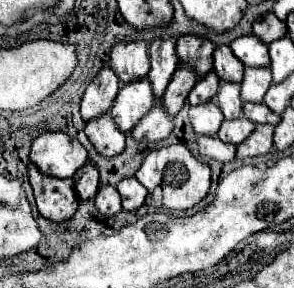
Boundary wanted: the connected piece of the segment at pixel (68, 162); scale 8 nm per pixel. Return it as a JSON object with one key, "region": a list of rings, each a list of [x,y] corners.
{"region":[[[43,133],[31,143],[31,161],[51,177],[73,177],[87,163],[87,149],[67,133]]]}

